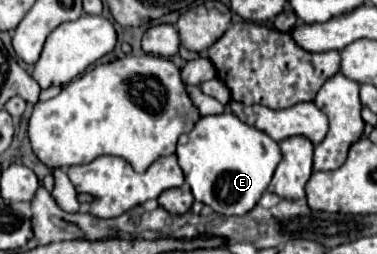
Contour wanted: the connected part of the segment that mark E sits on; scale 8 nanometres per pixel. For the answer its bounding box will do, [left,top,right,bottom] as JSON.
[176,112,282,216]

